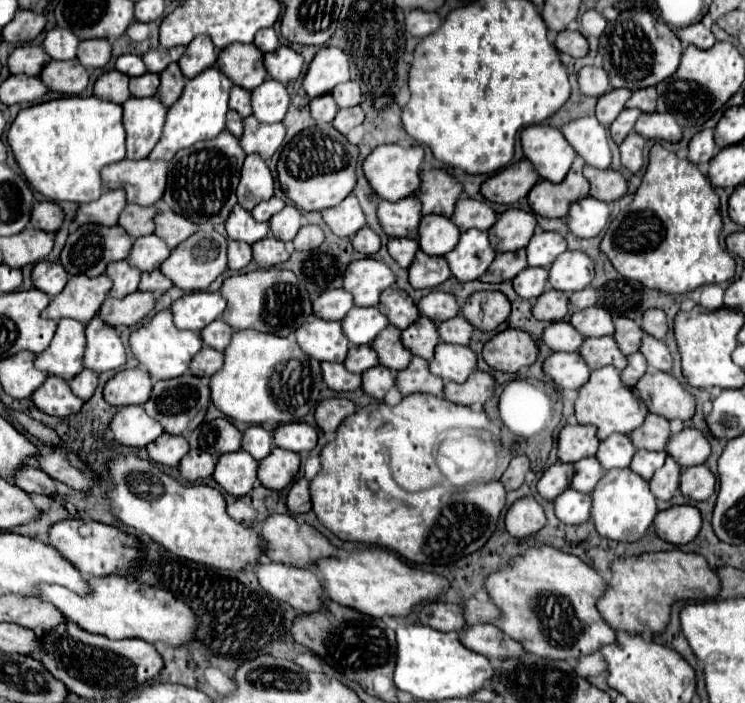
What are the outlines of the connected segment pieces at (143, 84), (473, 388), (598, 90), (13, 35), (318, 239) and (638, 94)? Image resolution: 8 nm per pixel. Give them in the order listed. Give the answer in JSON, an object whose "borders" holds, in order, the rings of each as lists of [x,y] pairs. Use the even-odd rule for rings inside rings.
{"borders":[[[[145,73],[141,77],[133,77],[129,87],[131,87],[133,97],[153,97],[159,89],[159,75],[157,73]]],[[[473,371],[471,379],[467,383],[447,383],[445,385],[445,399],[451,399],[453,403],[485,403],[495,393],[495,379],[491,373],[485,371]]],[[[583,67],[579,71],[579,87],[583,95],[601,97],[611,89],[609,75],[605,69],[599,69],[599,67]]],[[[19,9],[15,19],[3,27],[3,41],[7,43],[29,43],[33,41],[47,25],[45,15],[37,15],[27,9]]],[[[303,225],[297,237],[293,239],[293,245],[297,251],[309,251],[319,247],[323,241],[325,241],[325,233],[319,225]]],[[[655,87],[633,91],[631,99],[627,101],[627,107],[637,107],[643,113],[653,113],[655,107],[657,107],[657,91],[655,91]]]]}

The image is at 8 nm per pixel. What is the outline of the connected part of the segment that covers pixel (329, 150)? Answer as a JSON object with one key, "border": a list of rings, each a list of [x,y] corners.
{"border":[[[313,125],[283,145],[277,179],[283,193],[303,211],[323,211],[341,203],[357,185],[359,147],[351,145],[333,125]]]}

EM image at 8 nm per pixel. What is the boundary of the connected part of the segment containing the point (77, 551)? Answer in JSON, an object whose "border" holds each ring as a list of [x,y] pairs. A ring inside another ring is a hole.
{"border":[[[65,519],[59,523],[53,523],[49,527],[49,543],[51,547],[65,557],[83,577],[103,577],[111,573],[121,573],[123,577],[129,577],[129,567],[135,565],[135,559],[141,555],[143,547],[131,533],[123,533],[117,527],[97,523],[97,521],[81,521],[81,519]]]}

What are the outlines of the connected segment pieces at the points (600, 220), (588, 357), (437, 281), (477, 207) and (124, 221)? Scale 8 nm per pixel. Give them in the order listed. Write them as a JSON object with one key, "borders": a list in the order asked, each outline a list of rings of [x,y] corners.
{"borders":[[[[589,197],[571,205],[567,225],[573,235],[589,239],[597,237],[607,225],[607,221],[609,221],[609,205],[595,197]]],[[[611,335],[585,339],[583,349],[579,349],[579,353],[589,363],[589,369],[601,369],[605,365],[615,365],[617,369],[627,367],[627,357],[619,351]]],[[[417,251],[413,265],[409,267],[409,283],[415,289],[431,289],[441,285],[451,277],[449,265],[443,257],[431,257],[423,251]]],[[[459,199],[451,219],[461,231],[467,231],[471,227],[487,231],[487,229],[491,229],[495,225],[497,215],[495,215],[495,211],[491,209],[491,205],[487,201]]],[[[127,205],[123,209],[123,215],[119,217],[119,225],[133,237],[151,235],[155,231],[155,215],[159,209],[155,205],[139,207],[139,205]]]]}

